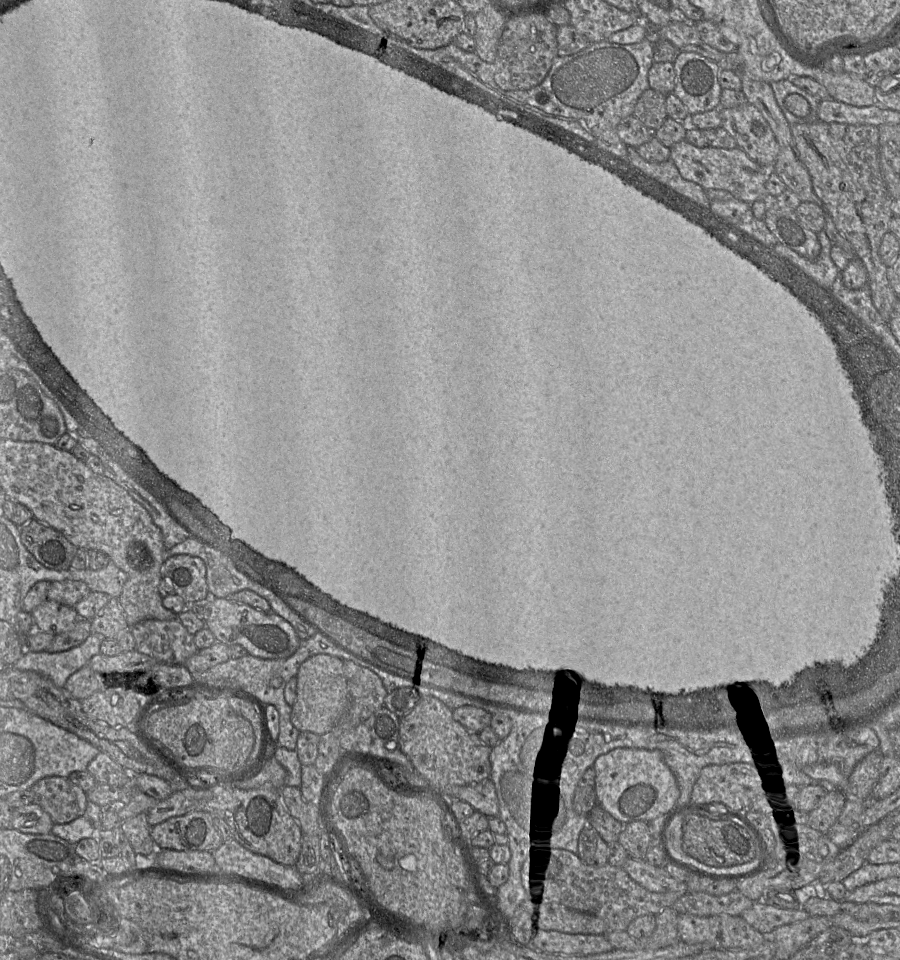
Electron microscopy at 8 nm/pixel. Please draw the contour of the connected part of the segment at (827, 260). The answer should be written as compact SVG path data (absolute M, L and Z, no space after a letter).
M825 228L817 233L821 244L819 256L815 260L809 260L790 247L783 245L779 241L773 245L773 248L779 254L787 257L794 264L799 266L810 277L825 288L832 289L835 279L841 274L841 271L835 265L831 258L832 242L825 232Z

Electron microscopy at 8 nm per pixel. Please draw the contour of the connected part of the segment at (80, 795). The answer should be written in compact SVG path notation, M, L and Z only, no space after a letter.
M49 776L31 788L33 803L49 814L53 824L66 824L81 817L86 810L87 795L69 778Z

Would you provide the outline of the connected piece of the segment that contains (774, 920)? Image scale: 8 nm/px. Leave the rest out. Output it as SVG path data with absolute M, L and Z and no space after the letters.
M764 899L757 900L741 917L753 928L769 936L776 928L807 918L804 908L786 909Z

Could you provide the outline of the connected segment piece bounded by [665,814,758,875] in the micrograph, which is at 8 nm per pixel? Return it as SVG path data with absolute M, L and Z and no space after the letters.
M680 814L677 815L671 822L670 826L666 832L666 845L670 852L670 855L678 862L691 865L697 869L704 870L707 872L712 872L715 874L723 875L729 873L741 872L758 865L758 858L749 861L748 863L742 865L732 865L730 867L712 867L706 865L697 859L691 857L683 849L684 843L684 822L686 816Z

